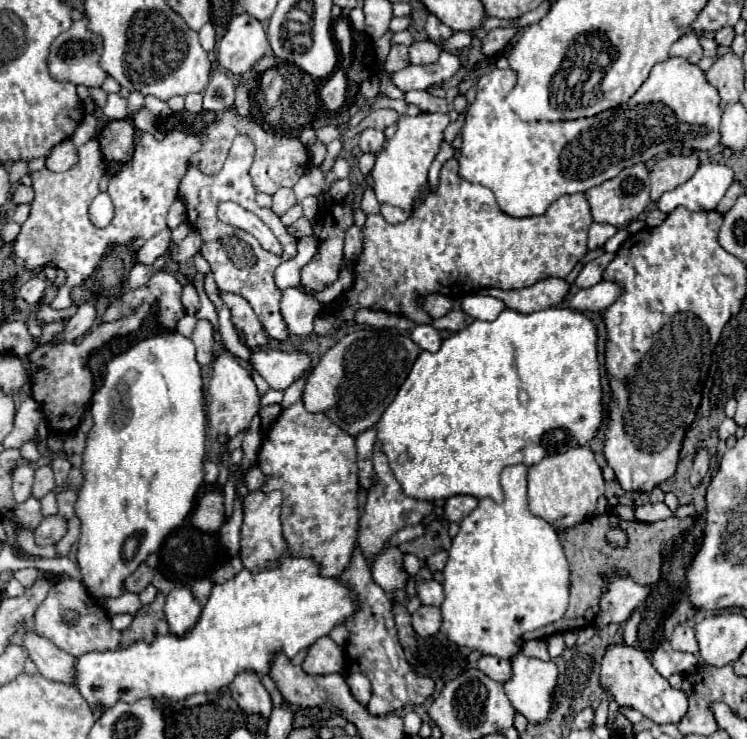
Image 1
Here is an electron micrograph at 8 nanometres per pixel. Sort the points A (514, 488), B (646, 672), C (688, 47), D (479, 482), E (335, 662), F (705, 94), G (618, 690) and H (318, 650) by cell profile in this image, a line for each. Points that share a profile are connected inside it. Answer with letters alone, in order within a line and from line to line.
A
B G
C
D
E H
F

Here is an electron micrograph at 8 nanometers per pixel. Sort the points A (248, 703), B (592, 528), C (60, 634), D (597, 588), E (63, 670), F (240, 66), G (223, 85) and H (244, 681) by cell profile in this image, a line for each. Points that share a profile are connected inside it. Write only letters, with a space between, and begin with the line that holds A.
A H
B D
C
E
F
G

